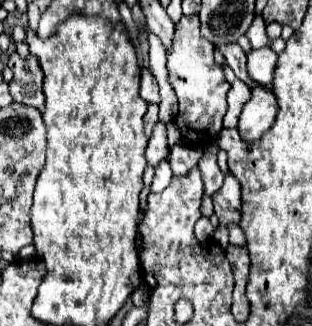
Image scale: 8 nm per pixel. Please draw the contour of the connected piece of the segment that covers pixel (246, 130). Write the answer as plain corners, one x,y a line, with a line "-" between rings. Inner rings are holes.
266,88
252,90
252,98
244,104
238,118
238,132
246,144
262,138
262,134
272,126
276,118
276,98

